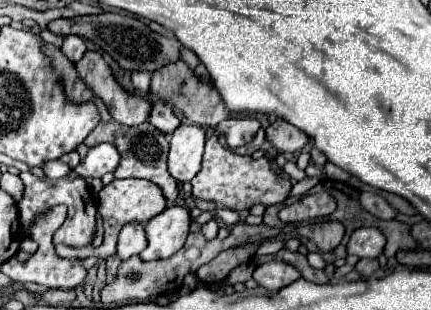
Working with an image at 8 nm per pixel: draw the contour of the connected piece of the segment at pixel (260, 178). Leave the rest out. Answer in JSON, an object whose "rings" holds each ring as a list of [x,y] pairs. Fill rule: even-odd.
{"rings":[[[212,137],[206,141],[202,169],[192,179],[192,187],[194,187],[192,193],[198,199],[212,201],[216,205],[224,205],[232,211],[248,211],[256,203],[262,203],[262,205],[282,203],[288,197],[292,183],[274,171],[270,159],[266,159],[266,157],[252,159],[248,155],[246,157],[236,155],[236,153],[224,149],[216,141],[216,137]]]}

